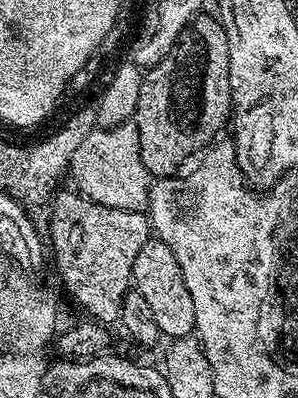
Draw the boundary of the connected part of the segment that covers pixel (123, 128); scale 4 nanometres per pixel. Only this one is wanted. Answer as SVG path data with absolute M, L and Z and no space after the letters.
M136 123L104 127L88 135L85 144L73 154L70 173L81 186L82 195L104 207L119 208L121 211L144 211L148 207L151 175L142 162Z

